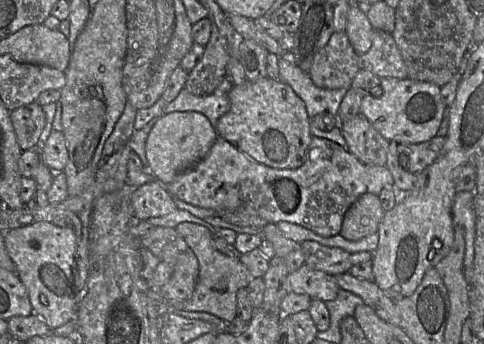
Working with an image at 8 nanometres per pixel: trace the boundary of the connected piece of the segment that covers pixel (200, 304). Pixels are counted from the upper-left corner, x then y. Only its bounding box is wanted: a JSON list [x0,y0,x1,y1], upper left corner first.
[169,222,254,322]

